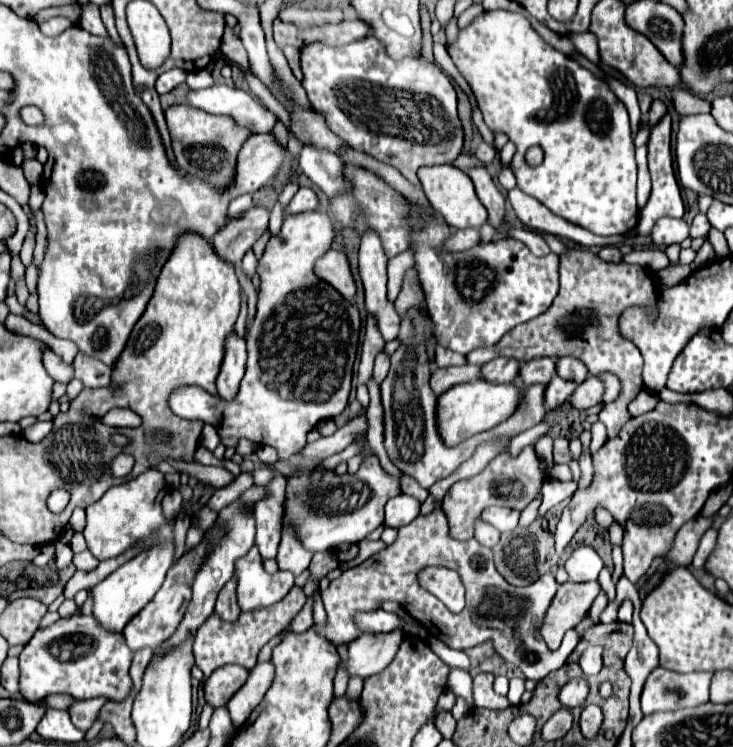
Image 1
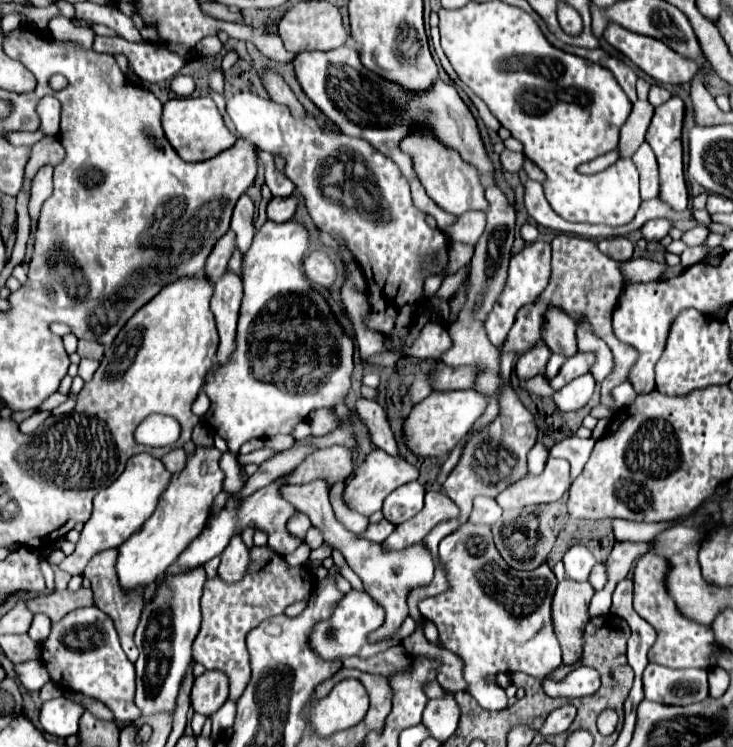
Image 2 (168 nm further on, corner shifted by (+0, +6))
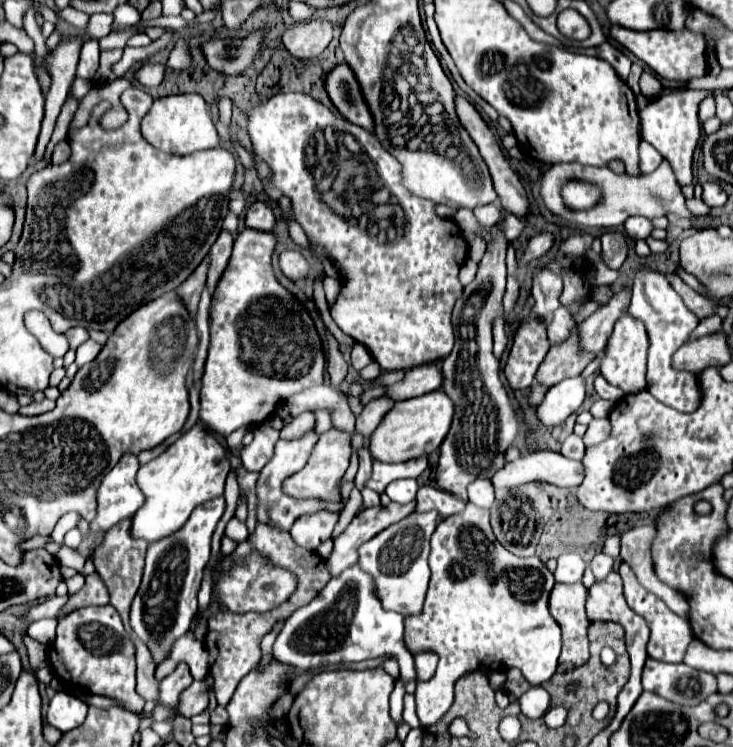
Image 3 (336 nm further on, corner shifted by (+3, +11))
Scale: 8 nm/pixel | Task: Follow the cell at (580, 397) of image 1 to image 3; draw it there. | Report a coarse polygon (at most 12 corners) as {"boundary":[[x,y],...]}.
{"boundary":[[582,376],[552,386],[538,418],[562,424],[580,408],[586,394]]}

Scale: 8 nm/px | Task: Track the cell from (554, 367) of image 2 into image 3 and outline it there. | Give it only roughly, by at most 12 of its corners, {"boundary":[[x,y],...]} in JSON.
{"boundary":[[560,306],[548,324],[550,346],[560,346],[574,330],[568,308]]}

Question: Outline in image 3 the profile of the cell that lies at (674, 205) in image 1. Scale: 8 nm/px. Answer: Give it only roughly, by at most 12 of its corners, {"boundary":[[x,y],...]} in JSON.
{"boundary":[[674,90],[640,112],[642,140],[692,182],[698,104],[710,90]]}

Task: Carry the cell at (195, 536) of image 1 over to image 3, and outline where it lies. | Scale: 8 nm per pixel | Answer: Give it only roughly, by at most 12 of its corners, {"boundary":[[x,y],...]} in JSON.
{"boundary":[[270,424],[254,428],[254,440],[240,458],[248,472],[272,458],[278,430]]}

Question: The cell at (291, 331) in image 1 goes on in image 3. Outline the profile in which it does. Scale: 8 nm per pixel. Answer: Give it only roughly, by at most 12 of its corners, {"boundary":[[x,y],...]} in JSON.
{"boundary":[[238,232],[212,298],[200,420],[264,424],[328,364],[274,274],[274,232]]}

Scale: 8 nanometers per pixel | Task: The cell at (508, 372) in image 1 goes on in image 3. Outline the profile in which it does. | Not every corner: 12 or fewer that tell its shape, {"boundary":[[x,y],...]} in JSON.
{"boundary":[[436,364],[408,370],[390,386],[396,402],[440,390],[442,372]]}

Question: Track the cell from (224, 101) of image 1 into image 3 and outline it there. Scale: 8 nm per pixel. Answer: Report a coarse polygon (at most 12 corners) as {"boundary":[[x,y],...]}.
{"boundary":[[308,94],[246,126],[386,372],[448,356],[466,240]]}

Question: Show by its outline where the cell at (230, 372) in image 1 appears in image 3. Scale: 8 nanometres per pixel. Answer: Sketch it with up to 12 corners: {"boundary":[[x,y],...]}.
{"boundary":[[222,230],[210,250],[208,290],[214,294],[232,256],[234,236]]}

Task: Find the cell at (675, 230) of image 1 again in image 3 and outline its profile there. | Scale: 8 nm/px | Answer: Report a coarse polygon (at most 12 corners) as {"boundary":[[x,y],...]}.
{"boundary":[[628,218],[626,232],[634,240],[652,234],[652,220]]}

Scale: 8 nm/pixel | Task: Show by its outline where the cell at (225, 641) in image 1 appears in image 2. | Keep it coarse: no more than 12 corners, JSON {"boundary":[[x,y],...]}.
{"boundary":[[251,547],[243,581],[215,575],[201,597],[193,657],[229,677],[251,678],[247,631],[307,599],[313,571],[287,569]]}

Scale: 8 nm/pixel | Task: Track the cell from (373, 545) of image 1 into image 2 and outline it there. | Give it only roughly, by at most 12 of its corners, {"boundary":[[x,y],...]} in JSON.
{"boundary":[[345,483],[335,484],[329,499],[335,516],[349,531],[360,534],[369,519],[343,501]]}

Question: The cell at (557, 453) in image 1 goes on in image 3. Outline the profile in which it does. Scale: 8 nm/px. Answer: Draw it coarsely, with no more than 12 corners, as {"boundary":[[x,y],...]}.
{"boundary":[[576,434],[562,442],[560,454],[582,460],[584,446]]}

